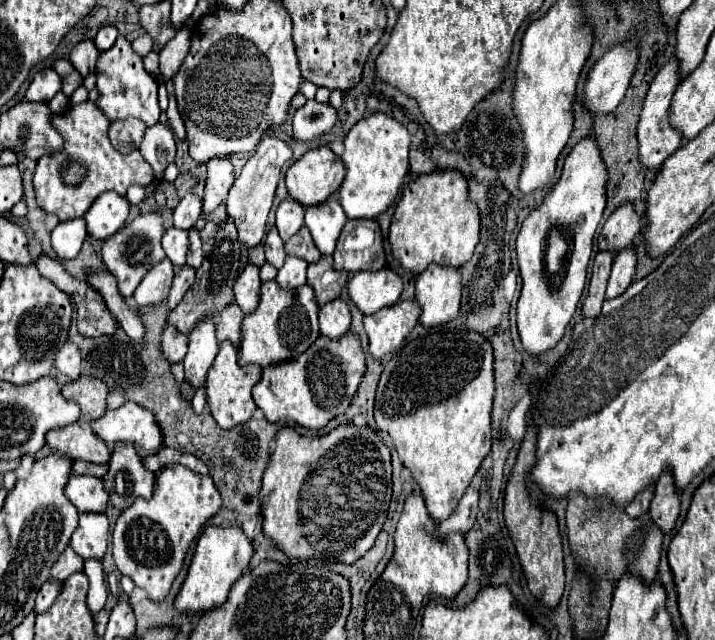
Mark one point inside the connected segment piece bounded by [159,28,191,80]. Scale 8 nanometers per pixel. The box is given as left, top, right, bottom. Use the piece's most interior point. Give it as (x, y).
(172, 56)

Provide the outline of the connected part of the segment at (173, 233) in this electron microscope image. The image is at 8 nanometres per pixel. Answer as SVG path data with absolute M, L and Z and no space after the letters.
M169 228L165 232L165 236L163 236L163 250L165 250L167 258L171 260L171 264L175 264L175 266L183 266L185 264L187 246L189 246L189 232L187 230Z

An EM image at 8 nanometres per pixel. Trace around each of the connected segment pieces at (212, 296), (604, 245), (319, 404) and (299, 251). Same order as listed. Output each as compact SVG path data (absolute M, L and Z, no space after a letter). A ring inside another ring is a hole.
M227 216L227 220L217 230L213 250L205 256L201 268L197 270L195 284L189 288L189 294L185 294L183 302L169 312L169 322L175 324L183 334L189 334L203 316L217 314L217 310L223 310L233 300L233 282L239 270L239 248L241 248L241 242L237 240L237 228L233 220Z
M625 202L613 210L609 220L605 222L599 234L599 248L601 250L621 250L623 246L631 244L641 230L641 212L635 204Z
M335 298L323 304L319 308L319 326L321 334L329 338L319 336L309 346L309 350L305 354L299 354L295 360L263 368L263 376L253 388L253 398L257 408L265 414L269 422L293 420L307 430L319 430L329 420L347 410L367 370L365 354L361 350L361 340L355 332L349 330L349 324L351 324L351 312L345 300Z
M301 226L301 230L285 242L285 252L287 252L289 256L299 256L299 258L303 258L303 260L307 260L309 264L311 264L311 262L317 262L317 258L321 256L321 252L317 250L317 246L315 246L315 242L313 242L313 238L311 238L311 232L309 232L305 226Z

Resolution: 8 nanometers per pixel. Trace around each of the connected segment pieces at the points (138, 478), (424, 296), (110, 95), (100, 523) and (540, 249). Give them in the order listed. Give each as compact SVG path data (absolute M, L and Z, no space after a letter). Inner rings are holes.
M129 442L115 444L109 472L103 476L105 488L115 508L125 510L135 502L135 498L151 498L155 474L143 466L143 460L135 452L135 446Z
M429 264L415 282L415 298L421 304L421 324L439 326L455 320L461 306L461 272L451 266Z
M119 34L113 48L101 52L97 60L97 88L99 88L99 108L105 112L109 120L125 120L135 116L143 120L147 126L159 122L159 102L157 102L157 80L145 70L143 58L131 48L131 40L125 34Z
M81 514L69 546L83 560L103 560L109 544L109 520L105 514Z
M593 136L583 138L567 154L561 178L547 190L541 206L529 212L521 232L517 236L517 262L523 278L523 290L517 302L517 328L523 348L529 354L541 354L553 348L575 314L577 302L583 294L587 280L587 264L593 248L593 234L601 222L605 210L609 172L601 158L601 148ZM557 226L563 240L567 242L567 254L563 260L563 270L559 274L549 274L545 266L545 252L549 230Z

